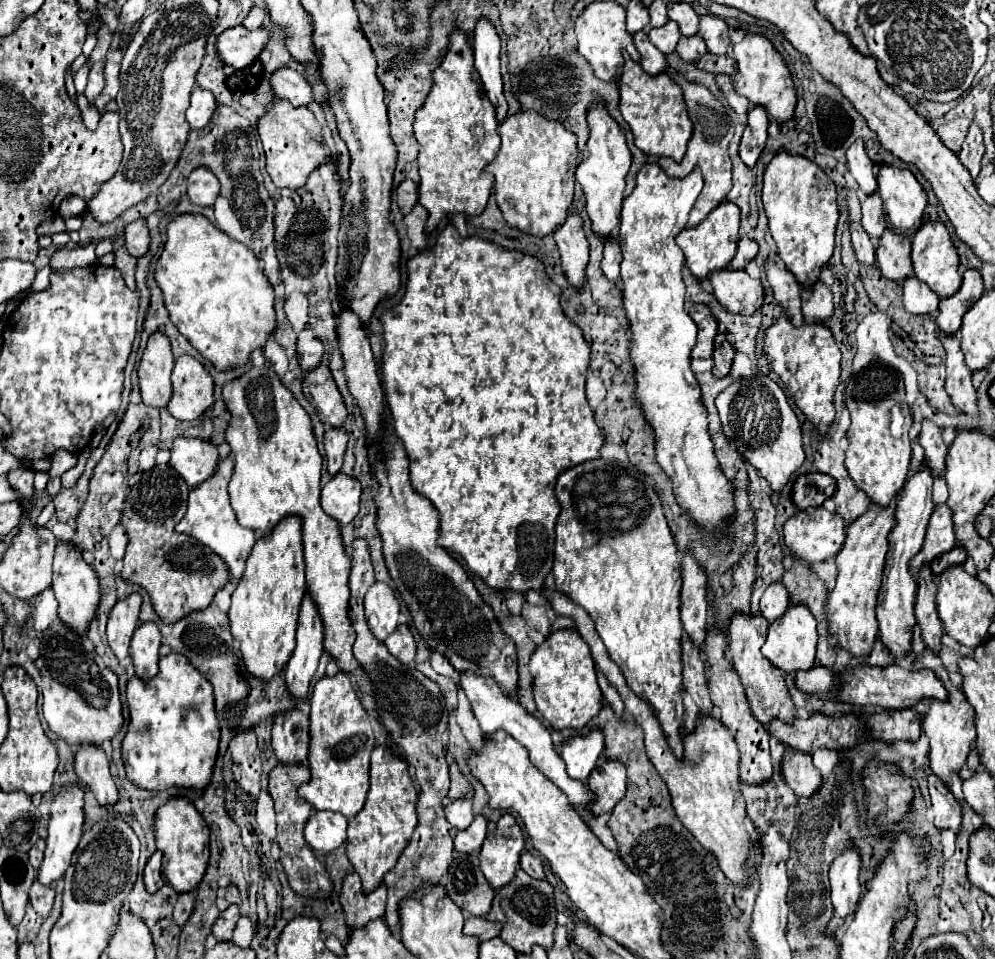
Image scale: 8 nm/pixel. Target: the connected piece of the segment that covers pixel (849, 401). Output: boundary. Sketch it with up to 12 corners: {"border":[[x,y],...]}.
{"border":[[884,364],[846,388],[846,468],[874,504],[904,488],[908,434],[892,438],[902,378]]}

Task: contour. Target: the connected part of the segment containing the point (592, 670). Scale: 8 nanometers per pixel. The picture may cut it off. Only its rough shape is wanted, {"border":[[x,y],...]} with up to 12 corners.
{"border":[[572,628],[532,654],[534,702],[554,730],[584,728],[602,692]]}

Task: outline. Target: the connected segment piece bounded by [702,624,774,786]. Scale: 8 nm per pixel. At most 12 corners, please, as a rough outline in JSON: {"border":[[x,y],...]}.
{"border":[[708,626],[712,704],[740,750],[740,780],[770,782],[770,734],[752,716],[740,676],[726,658],[726,634]]}

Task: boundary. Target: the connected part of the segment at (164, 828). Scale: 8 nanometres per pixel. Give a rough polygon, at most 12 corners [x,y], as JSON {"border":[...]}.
{"border":[[186,796],[156,810],[156,846],[176,892],[196,890],[208,826]]}

